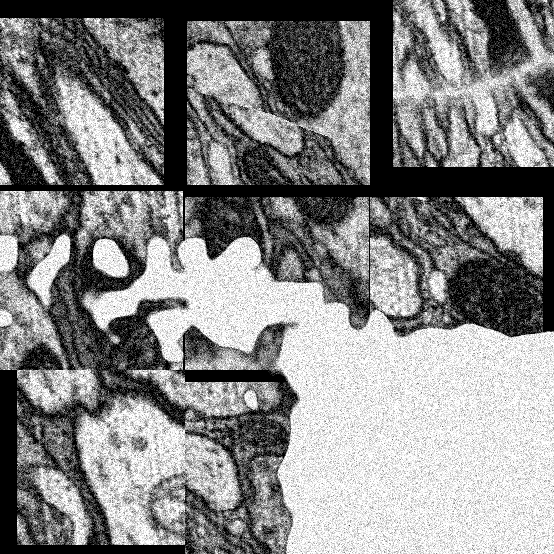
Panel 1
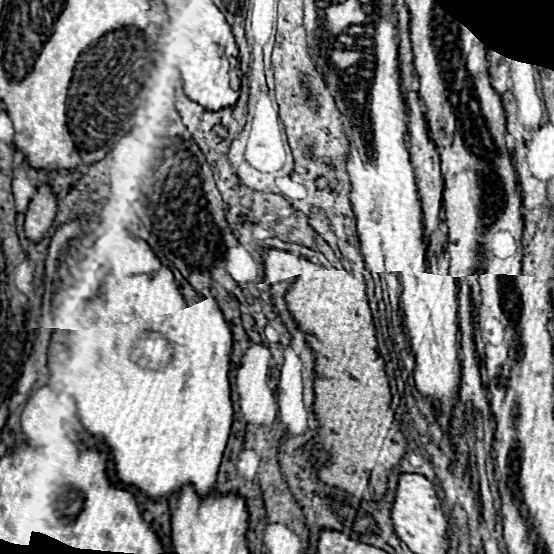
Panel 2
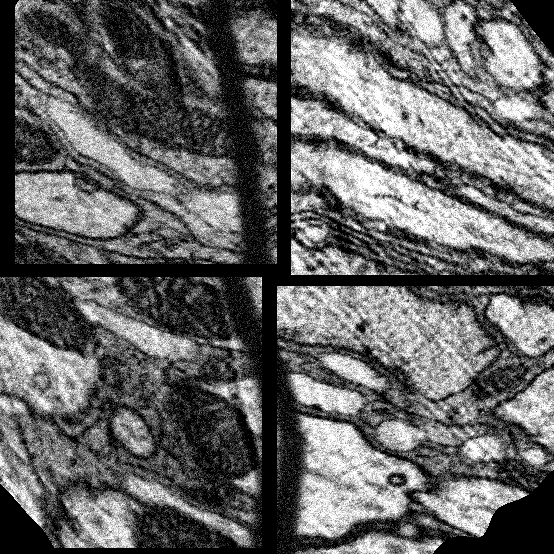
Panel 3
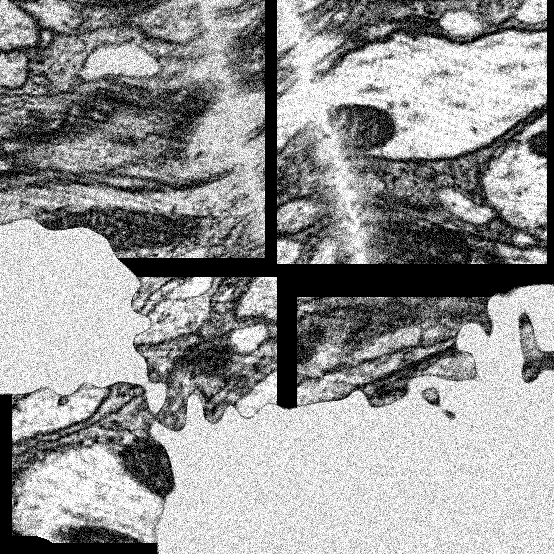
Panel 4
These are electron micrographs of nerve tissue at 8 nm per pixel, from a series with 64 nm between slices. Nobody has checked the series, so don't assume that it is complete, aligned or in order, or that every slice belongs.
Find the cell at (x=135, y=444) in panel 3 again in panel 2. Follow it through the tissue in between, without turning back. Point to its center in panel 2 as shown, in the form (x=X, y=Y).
(x=39, y=215)

